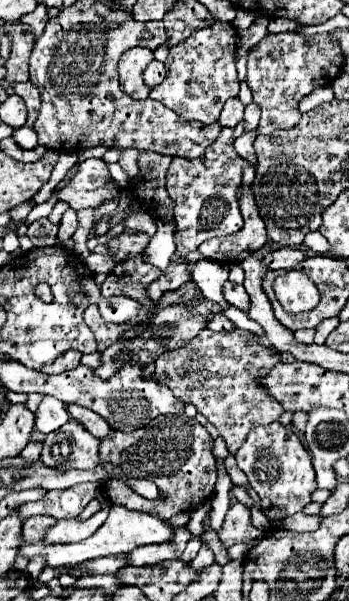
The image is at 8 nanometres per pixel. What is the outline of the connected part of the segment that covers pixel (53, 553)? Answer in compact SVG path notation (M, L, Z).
M112 505L110 507L110 515L104 521L104 525L88 539L78 541L78 543L66 543L66 545L46 545L46 543L22 543L20 553L26 559L32 559L34 555L44 555L50 567L68 567L68 565L78 565L82 561L90 561L96 557L104 557L104 555L114 555L114 553L130 553L134 547L142 547L142 545L154 545L154 543L164 543L168 539L172 539L172 527L164 521L160 521L154 515L142 513L142 511L132 511L126 509L122 505Z

